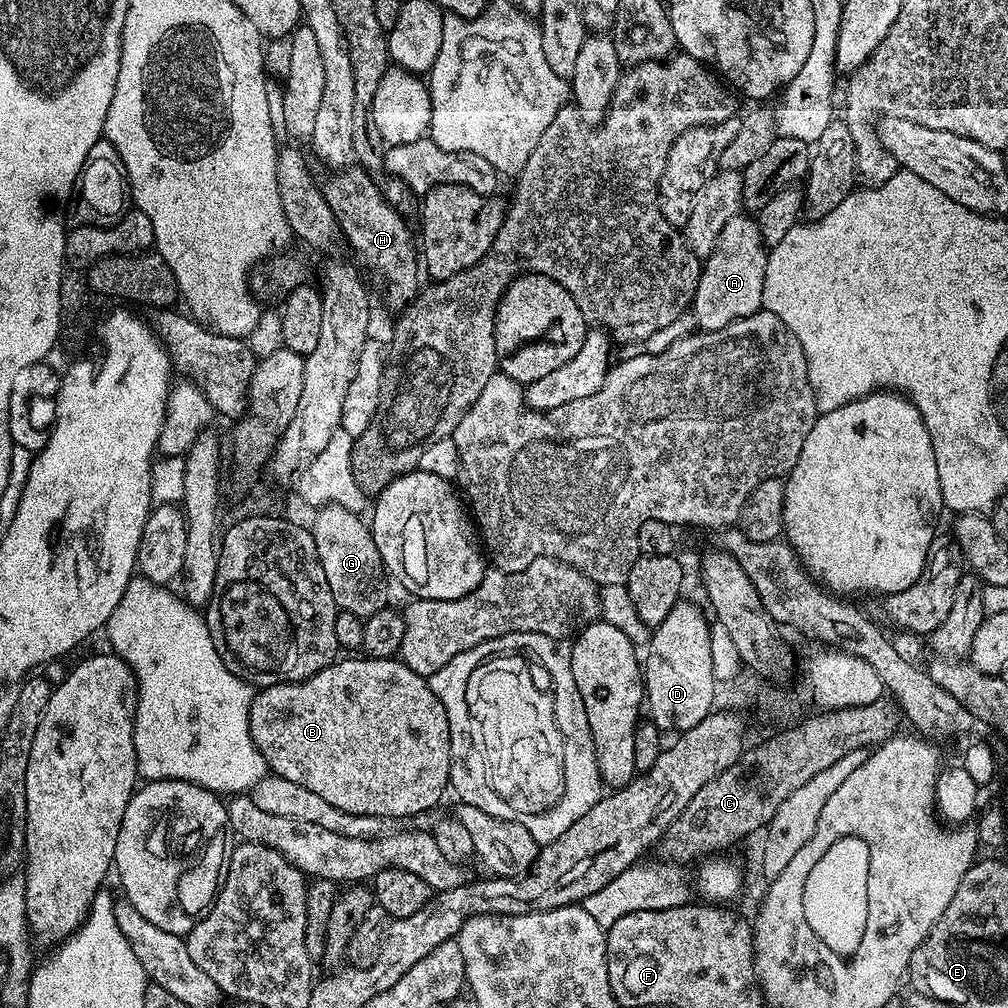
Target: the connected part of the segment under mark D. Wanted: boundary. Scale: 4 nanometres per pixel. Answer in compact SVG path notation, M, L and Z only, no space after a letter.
M676 604L670 614L653 631L644 656L642 671L646 708L650 720L662 732L693 729L715 707L718 682L713 674L710 638L712 626L703 612L686 604Z

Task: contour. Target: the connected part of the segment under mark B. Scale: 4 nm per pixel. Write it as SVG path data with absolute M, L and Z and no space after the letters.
M340 658L335 664L318 670L305 680L290 682L289 684L268 684L264 689L257 691L252 698L250 706L250 734L254 738L254 746L262 754L262 758L268 763L271 775L286 778L286 782L295 782L297 786L306 786L318 798L330 802L330 806L338 806L346 814L362 814L363 816L420 816L428 812L450 788L450 722L442 702L434 694L434 690L428 685L427 679L414 670L410 670L399 658L386 660L373 660L363 658Z

